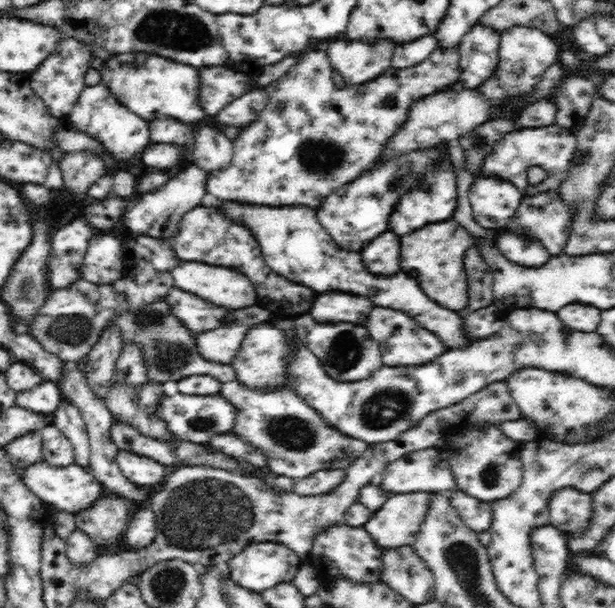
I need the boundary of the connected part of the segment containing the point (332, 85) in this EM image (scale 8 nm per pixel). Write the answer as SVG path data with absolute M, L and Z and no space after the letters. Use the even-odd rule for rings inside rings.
M438 47L424 62L420 62L420 64L416 64L416 66L410 66L410 68L404 68L402 70L391 66L384 74L378 75L375 79L371 79L361 85L346 85L340 84L338 80L333 77L333 68L330 66L326 51L307 52L302 58L298 59L297 63L292 66L287 73L283 74L276 81L271 82L269 87L270 98L267 100L265 109L260 112L254 122L240 127L239 138L233 142L234 154L232 160L230 160L230 164L228 164L226 168L206 174L206 192L208 192L208 194L214 194L216 198L220 198L223 201L236 201L237 203L246 203L249 205L274 207L304 205L312 208L319 207L329 194L332 194L332 192L338 188L342 188L343 185L356 180L362 173L365 173L374 166L374 162L382 152L384 145L388 144L390 138L396 136L395 132L403 125L413 102L416 102L422 97L439 93L448 85L459 85L458 59L459 52L457 48Z

